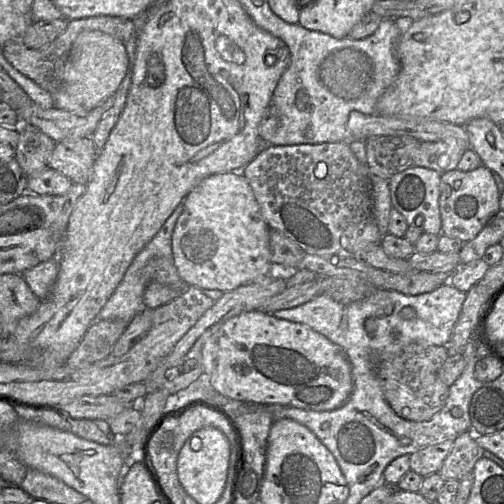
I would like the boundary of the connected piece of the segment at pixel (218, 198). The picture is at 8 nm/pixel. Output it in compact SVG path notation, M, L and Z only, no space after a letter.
M227 172L208 176L186 195L182 204L183 211L172 234L172 260L187 285L201 290L217 289L227 292L271 274L273 263L270 227L265 222L255 195L243 175L239 172Z

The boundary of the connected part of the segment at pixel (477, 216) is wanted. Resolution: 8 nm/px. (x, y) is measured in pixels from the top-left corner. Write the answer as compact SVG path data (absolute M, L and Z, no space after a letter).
M484 165L472 171L454 169L441 175L439 207L442 235L458 238L464 243L474 239L491 218L500 210L500 192L492 171Z

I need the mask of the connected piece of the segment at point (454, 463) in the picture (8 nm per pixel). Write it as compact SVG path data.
M474 432L460 434L444 460L439 474L445 479L461 480L466 474L473 472L475 463L483 457L484 449L475 440Z

